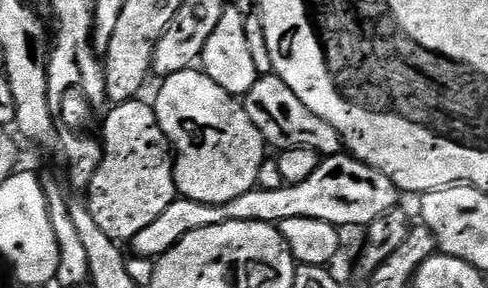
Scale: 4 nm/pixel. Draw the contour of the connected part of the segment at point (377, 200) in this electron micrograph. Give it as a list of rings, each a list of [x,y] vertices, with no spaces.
[[[347,152],[325,157],[318,168],[314,168],[314,176],[310,180],[302,180],[302,184],[285,186],[280,190],[255,189],[244,192],[235,200],[221,206],[211,206],[195,202],[189,198],[177,197],[175,202],[154,220],[154,224],[142,228],[138,236],[134,236],[130,249],[140,258],[155,260],[161,258],[182,236],[190,232],[198,232],[198,228],[210,228],[214,224],[227,222],[270,222],[279,224],[282,220],[294,220],[294,216],[310,216],[314,220],[326,220],[337,228],[344,226],[361,226],[367,228],[383,214],[397,209],[398,191],[394,183],[382,172],[359,162]]]

